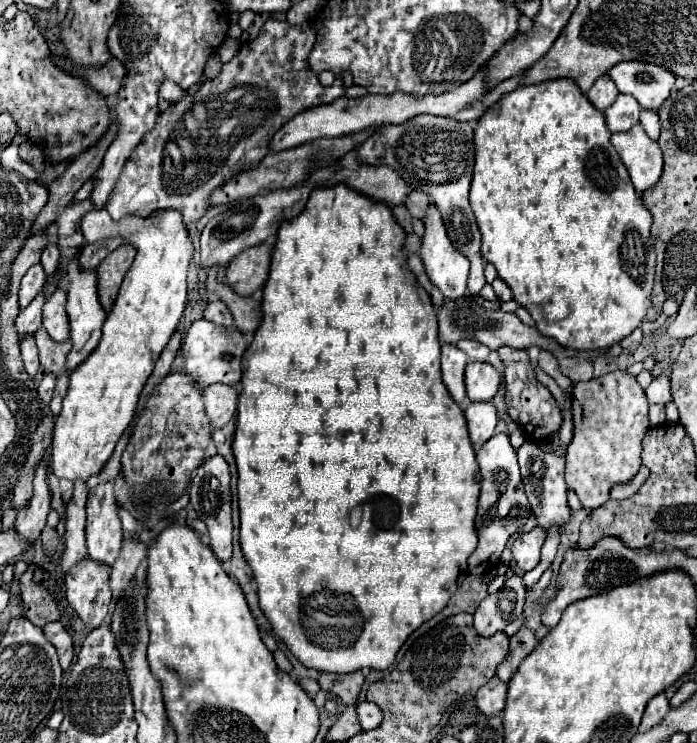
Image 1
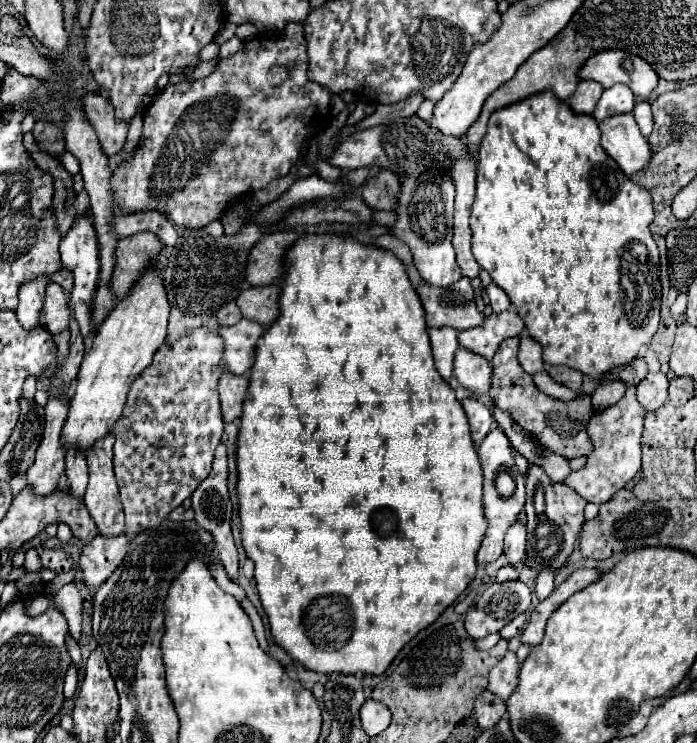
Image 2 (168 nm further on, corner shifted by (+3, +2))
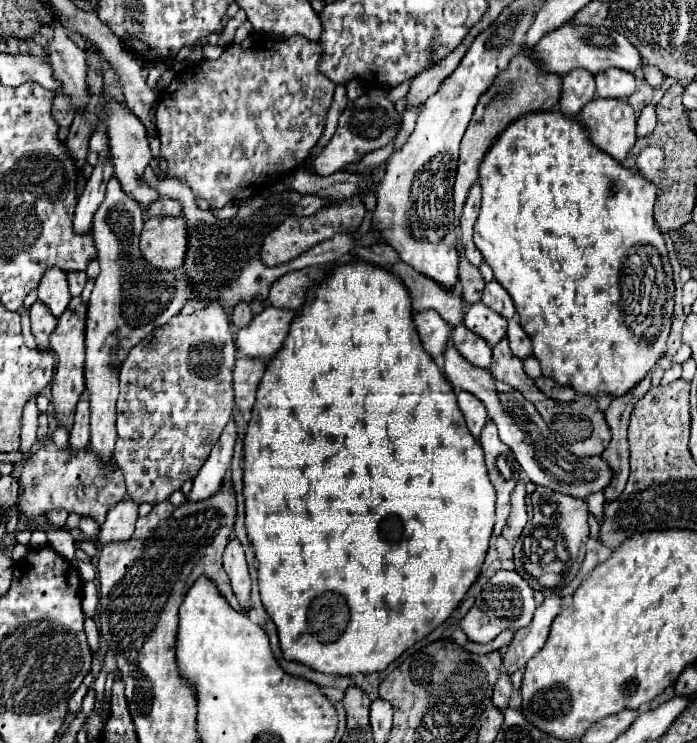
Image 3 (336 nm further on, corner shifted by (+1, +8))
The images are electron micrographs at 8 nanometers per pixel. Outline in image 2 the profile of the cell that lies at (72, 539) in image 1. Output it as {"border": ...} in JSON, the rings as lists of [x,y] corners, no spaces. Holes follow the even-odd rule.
{"border":[[[68,452],[66,454],[66,476],[70,482],[70,494],[80,500],[86,492],[86,484],[88,484],[88,466],[86,466],[86,458],[80,452]]]}

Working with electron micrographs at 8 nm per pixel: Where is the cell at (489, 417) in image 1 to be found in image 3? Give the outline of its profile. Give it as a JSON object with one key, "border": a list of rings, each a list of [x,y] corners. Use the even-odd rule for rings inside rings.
{"border":[[[460,392],[458,394],[458,406],[466,418],[466,424],[468,424],[468,430],[472,432],[472,436],[480,438],[480,432],[488,422],[488,414],[486,414],[484,404],[478,398],[474,398],[472,394]]]}

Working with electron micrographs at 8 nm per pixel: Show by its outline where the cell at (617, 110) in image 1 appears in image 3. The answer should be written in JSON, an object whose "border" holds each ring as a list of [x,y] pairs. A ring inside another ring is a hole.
{"border":[[[606,70],[602,74],[594,74],[596,94],[600,98],[628,98],[636,90],[634,74],[626,70]]]}

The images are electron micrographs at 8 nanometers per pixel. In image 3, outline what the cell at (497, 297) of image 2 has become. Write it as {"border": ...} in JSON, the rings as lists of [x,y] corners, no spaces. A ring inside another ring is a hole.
{"border":[[[492,280],[492,282],[486,284],[482,302],[484,302],[488,308],[492,308],[494,312],[498,312],[500,316],[508,318],[508,320],[516,314],[516,308],[514,308],[514,302],[512,302],[510,294],[508,294],[496,280]]]}

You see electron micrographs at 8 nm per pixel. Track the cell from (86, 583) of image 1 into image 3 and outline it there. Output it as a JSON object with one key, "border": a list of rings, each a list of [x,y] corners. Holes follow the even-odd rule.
{"border":[[[130,498],[114,504],[108,510],[106,522],[102,524],[102,530],[98,534],[100,544],[108,544],[114,540],[128,540],[134,534],[134,524],[138,518],[138,504],[130,502]]]}

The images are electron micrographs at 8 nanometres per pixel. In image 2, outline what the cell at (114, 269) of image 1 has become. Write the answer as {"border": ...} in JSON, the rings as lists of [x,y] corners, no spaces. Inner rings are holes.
{"border":[[[140,232],[118,240],[114,254],[116,266],[110,280],[110,292],[116,296],[116,300],[122,300],[128,294],[148,260],[154,256],[158,258],[162,246],[164,244],[152,232]]]}

